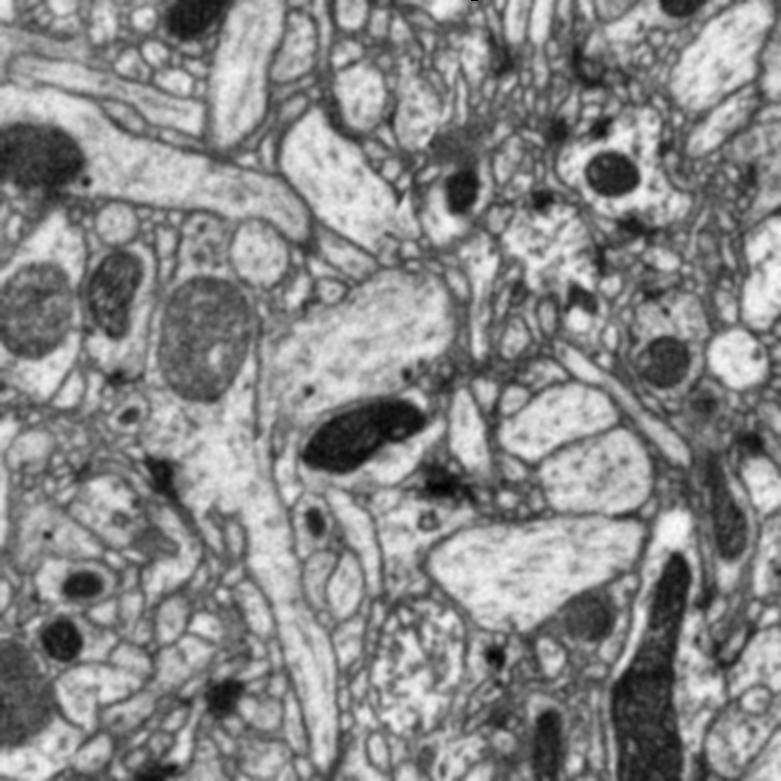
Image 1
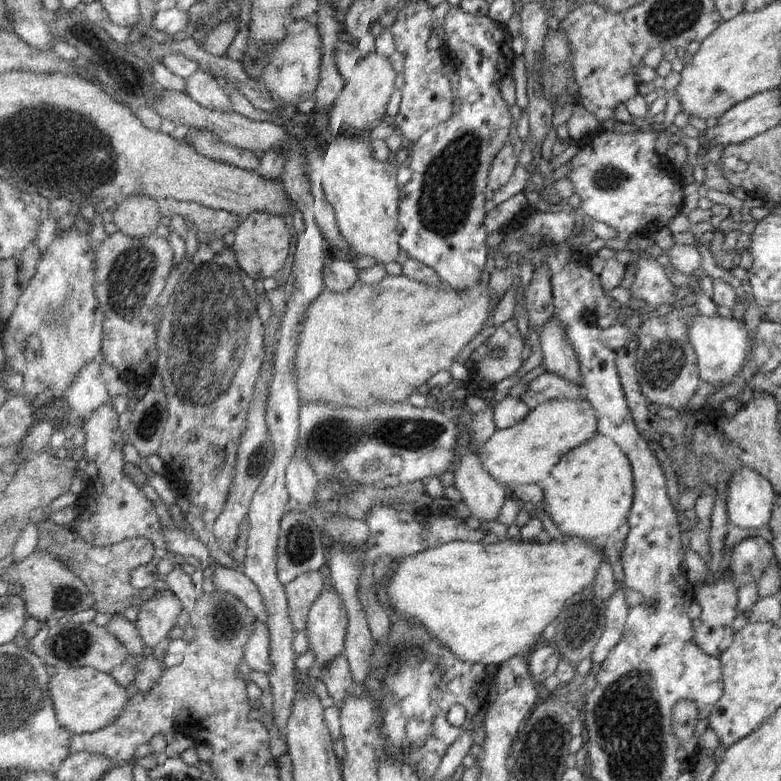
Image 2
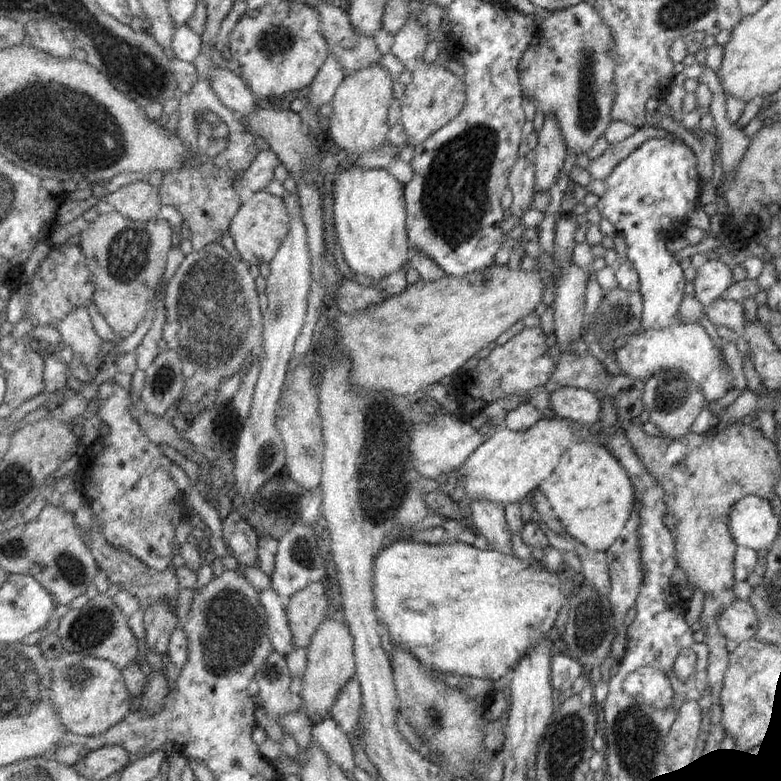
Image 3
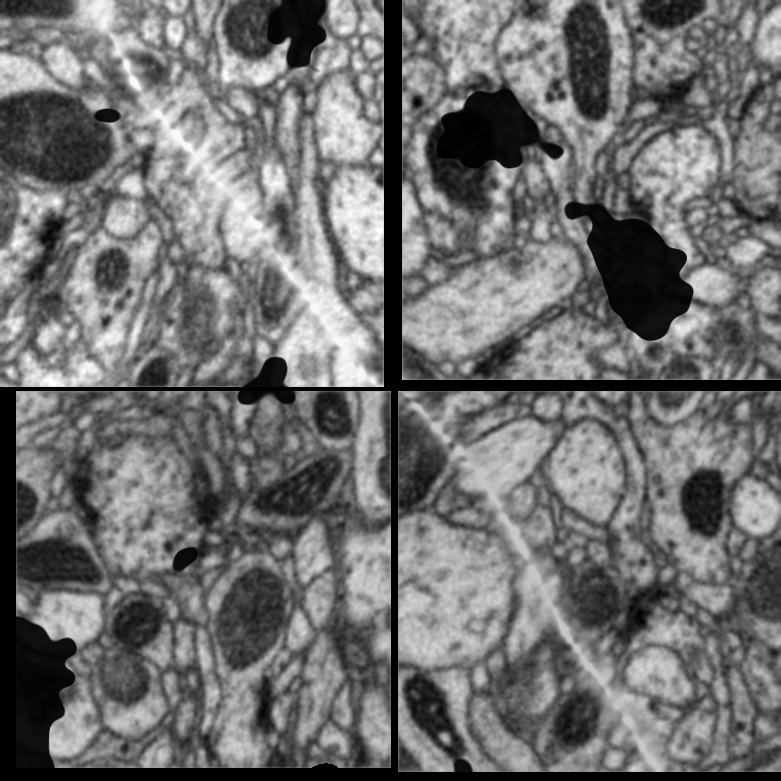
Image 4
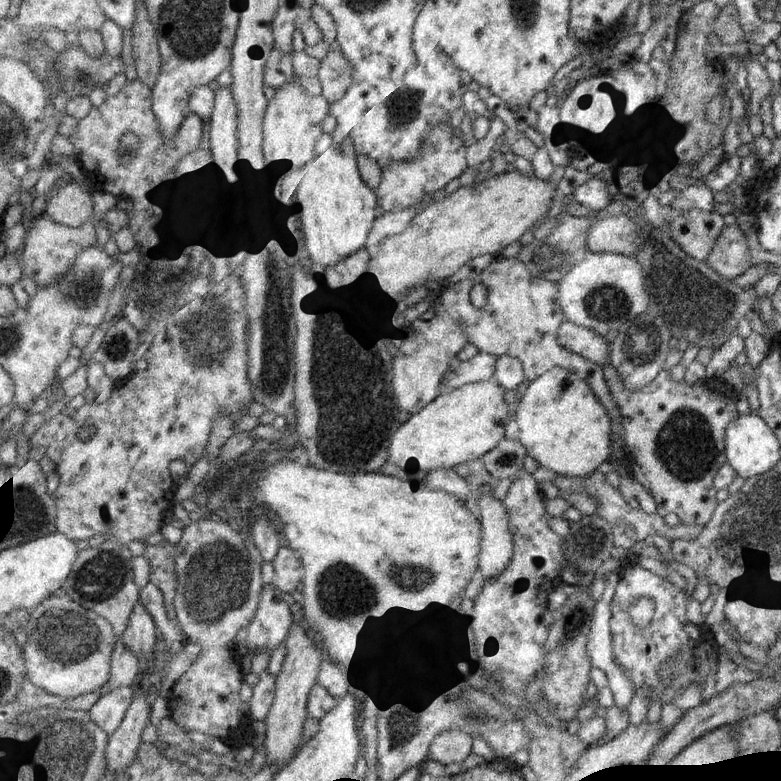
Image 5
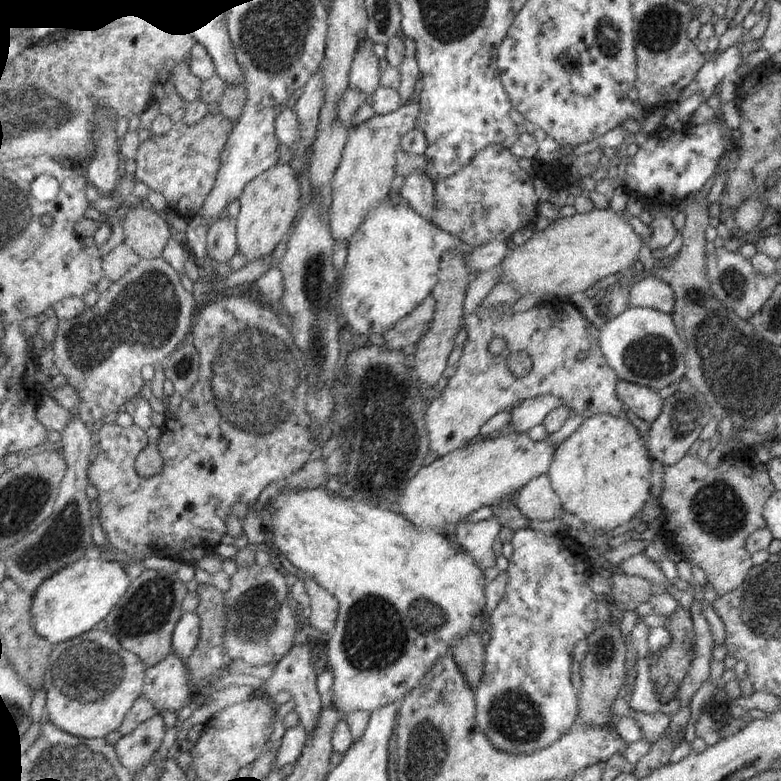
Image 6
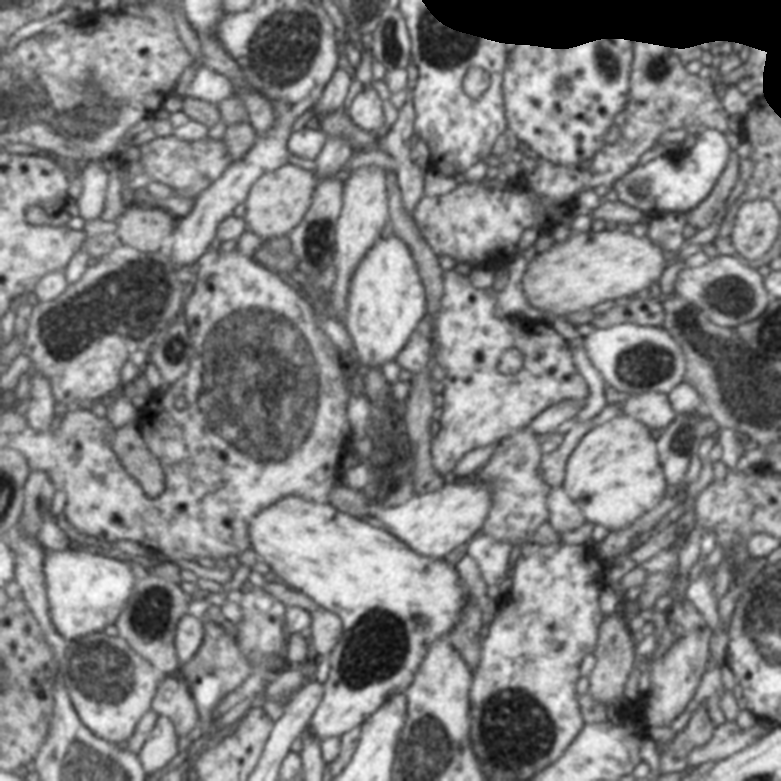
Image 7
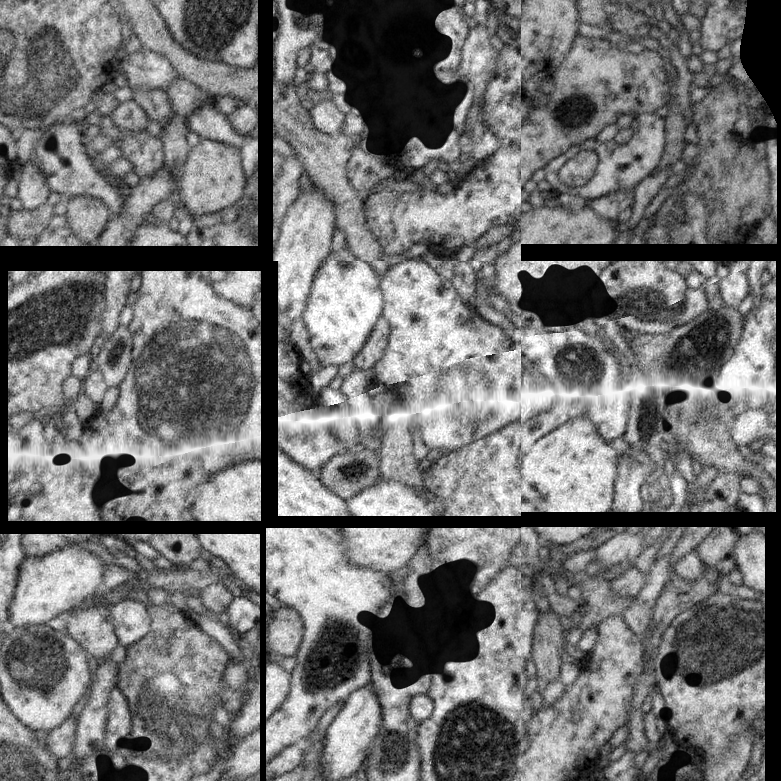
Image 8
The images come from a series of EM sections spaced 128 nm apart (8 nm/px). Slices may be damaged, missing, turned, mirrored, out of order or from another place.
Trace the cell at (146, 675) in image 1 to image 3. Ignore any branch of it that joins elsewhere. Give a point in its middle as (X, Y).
(89, 693)

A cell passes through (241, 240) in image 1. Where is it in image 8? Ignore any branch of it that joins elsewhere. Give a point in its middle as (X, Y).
(213, 180)

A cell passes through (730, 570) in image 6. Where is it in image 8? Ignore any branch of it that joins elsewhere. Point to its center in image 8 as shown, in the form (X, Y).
(716, 551)

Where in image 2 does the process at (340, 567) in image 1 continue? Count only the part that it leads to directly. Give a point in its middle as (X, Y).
(328, 622)

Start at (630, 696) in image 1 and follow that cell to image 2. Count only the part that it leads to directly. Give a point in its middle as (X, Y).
(652, 667)

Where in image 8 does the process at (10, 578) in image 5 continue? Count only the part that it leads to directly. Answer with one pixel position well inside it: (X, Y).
(47, 587)

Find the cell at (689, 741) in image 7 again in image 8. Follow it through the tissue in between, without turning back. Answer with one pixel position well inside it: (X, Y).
(678, 595)

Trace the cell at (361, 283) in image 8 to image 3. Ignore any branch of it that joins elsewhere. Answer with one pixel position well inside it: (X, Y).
(370, 209)

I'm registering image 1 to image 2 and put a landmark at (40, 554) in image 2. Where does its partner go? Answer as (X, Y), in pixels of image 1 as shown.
(32, 529)

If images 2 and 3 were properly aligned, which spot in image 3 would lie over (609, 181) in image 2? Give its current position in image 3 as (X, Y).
(625, 186)

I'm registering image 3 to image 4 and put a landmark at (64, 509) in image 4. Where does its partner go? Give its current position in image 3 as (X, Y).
(62, 492)

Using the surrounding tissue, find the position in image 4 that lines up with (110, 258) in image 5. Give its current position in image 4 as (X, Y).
(161, 276)

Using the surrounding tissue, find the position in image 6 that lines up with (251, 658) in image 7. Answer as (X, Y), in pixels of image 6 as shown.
(253, 645)

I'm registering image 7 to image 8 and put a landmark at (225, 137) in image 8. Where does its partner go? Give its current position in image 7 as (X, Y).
(295, 156)

